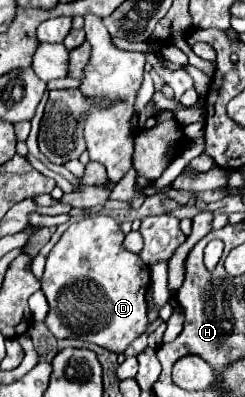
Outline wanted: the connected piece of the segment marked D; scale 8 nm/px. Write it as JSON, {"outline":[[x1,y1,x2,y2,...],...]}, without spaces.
{"outline":[[95,214,71,224,49,252,45,274,41,278,41,290,49,302,49,314,45,318,45,326,51,330,51,334,57,340,77,338,107,348,115,354,121,354,137,336,147,332,149,320,147,320,145,294,151,286,149,266,143,268,141,258,123,246,123,238,125,234,111,216]]}

